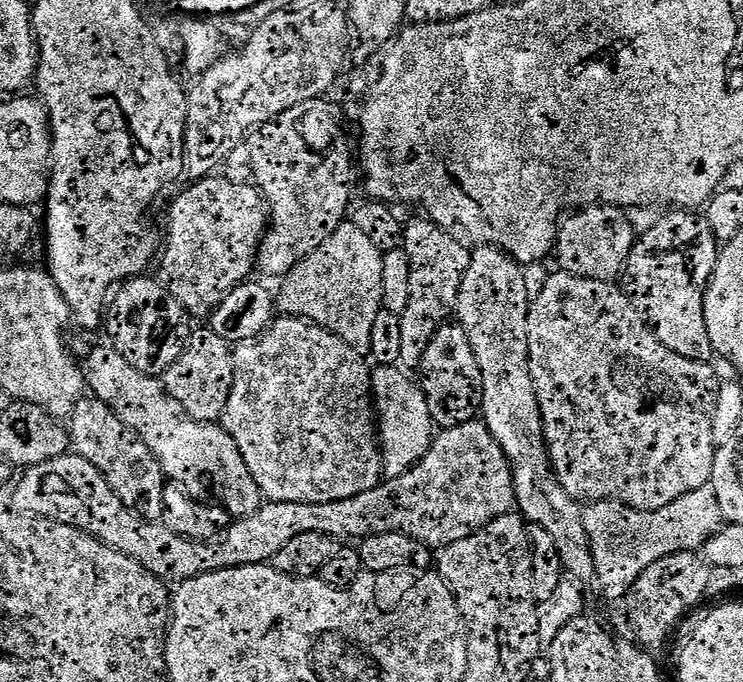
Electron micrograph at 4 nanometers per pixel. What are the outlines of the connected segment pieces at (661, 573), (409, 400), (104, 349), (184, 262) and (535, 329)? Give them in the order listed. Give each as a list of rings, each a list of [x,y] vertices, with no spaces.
[[[682,550],[658,559],[637,576],[624,599],[624,605],[630,626],[643,645],[662,643],[686,612],[705,599],[710,568],[707,559],[697,551]]]
[[[380,366],[371,373],[372,398],[378,413],[380,455],[383,457],[382,472],[388,478],[409,472],[430,450],[434,439],[432,415],[423,388],[413,377],[411,380],[403,376],[398,369],[396,366]]]
[[[111,345],[96,347],[90,356],[83,362],[81,368],[84,372],[84,381],[87,389],[106,406],[112,408],[130,428],[136,432],[138,439],[146,444],[150,453],[160,463],[161,470],[171,483],[179,484],[189,496],[197,498],[207,497],[207,492],[212,491],[215,503],[225,508],[229,517],[239,518],[249,516],[260,509],[262,497],[258,482],[246,470],[246,462],[242,462],[242,454],[238,446],[234,446],[234,438],[226,434],[223,423],[210,420],[195,420],[182,410],[182,406],[165,390],[163,383],[157,377],[142,374],[142,370],[134,370],[122,354],[118,354]]]
[[[209,174],[202,180],[189,183],[189,188],[177,198],[172,204],[172,209],[168,212],[168,237],[163,237],[162,251],[158,256],[158,265],[160,264],[159,279],[162,281],[165,288],[168,289],[170,294],[174,294],[174,298],[178,298],[178,302],[182,302],[184,309],[188,311],[188,315],[193,318],[211,317],[213,310],[226,298],[226,294],[230,290],[234,290],[238,285],[245,283],[249,279],[248,276],[254,272],[256,268],[256,250],[260,247],[260,238],[264,234],[264,229],[268,223],[268,214],[264,198],[260,194],[260,189],[253,186],[251,183],[239,184],[236,180],[227,180],[226,177],[220,176],[221,174]]]
[[[553,271],[549,275],[546,286],[543,287],[542,294],[538,298],[534,298],[528,305],[528,349],[530,350],[530,374],[534,378],[534,390],[538,394],[538,406],[542,410],[542,422],[544,423],[544,439],[548,442],[548,455],[551,458],[552,467],[559,478],[560,485],[566,490],[572,498],[578,502],[595,502],[601,500],[617,500],[630,508],[640,511],[656,511],[664,506],[668,506],[670,502],[688,494],[698,488],[709,485],[713,474],[714,458],[716,457],[717,446],[713,441],[713,422],[715,414],[715,406],[717,404],[717,394],[721,385],[719,379],[716,380],[716,372],[711,367],[711,363],[703,360],[691,360],[690,358],[682,358],[682,354],[674,354],[674,350],[670,350],[666,346],[662,346],[662,342],[658,342],[658,338],[651,330],[648,329],[648,323],[638,314],[638,310],[634,310],[634,306],[630,302],[630,298],[625,294],[623,287],[619,283],[609,282],[607,280],[596,280],[590,274],[579,274],[575,276],[572,272],[556,272]]]

